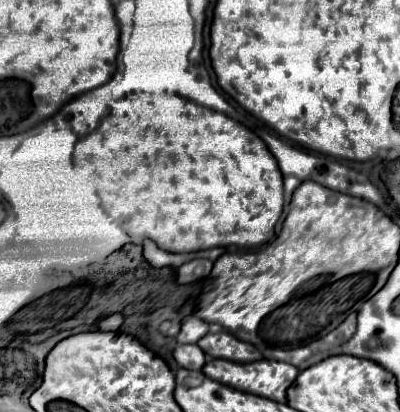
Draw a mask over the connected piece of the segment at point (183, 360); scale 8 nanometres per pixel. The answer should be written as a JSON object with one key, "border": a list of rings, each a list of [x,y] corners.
{"border":[[[196,344],[176,346],[174,348],[174,360],[178,362],[180,368],[186,368],[186,370],[202,370],[202,364],[206,362],[204,352]]]}

